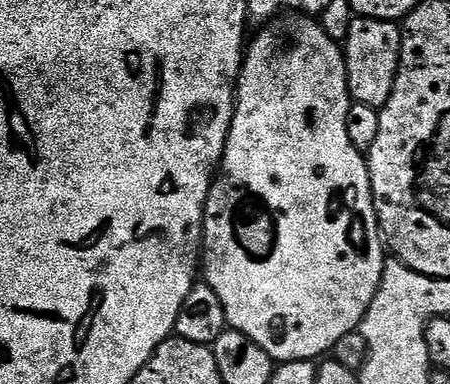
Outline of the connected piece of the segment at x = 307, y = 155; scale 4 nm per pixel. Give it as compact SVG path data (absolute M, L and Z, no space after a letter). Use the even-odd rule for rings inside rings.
M315 21L303 23L291 35L291 44L283 48L279 39L271 29L263 29L255 40L250 40L243 57L243 66L239 69L239 81L235 96L235 116L231 118L231 128L227 134L227 144L223 150L223 162L217 168L217 174L209 189L207 204L203 210L203 245L201 248L201 275L202 278L221 297L221 305L225 305L227 326L232 331L245 333L249 341L257 341L269 357L279 363L318 360L326 356L350 331L360 330L365 313L377 297L377 289L383 280L383 264L385 262L385 243L378 230L372 229L363 235L363 244L355 248L351 240L351 222L354 219L364 219L374 224L375 199L371 195L371 178L367 168L364 152L359 151L349 141L347 118L353 102L351 91L347 87L347 61L345 51L336 40L331 39L323 32L322 26ZM339 195L348 195L351 204L346 207L339 203Z

